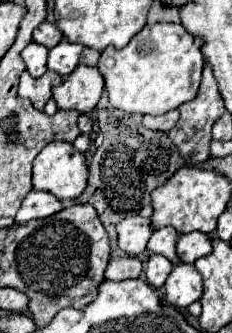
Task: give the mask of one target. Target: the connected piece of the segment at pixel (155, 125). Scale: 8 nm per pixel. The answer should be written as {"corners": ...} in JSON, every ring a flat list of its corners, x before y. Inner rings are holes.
{"corners":[[169,111,165,115,159,115,159,117,153,117,153,115,143,115,143,125,147,129,157,129,157,131,169,131,179,119,179,111]]}

